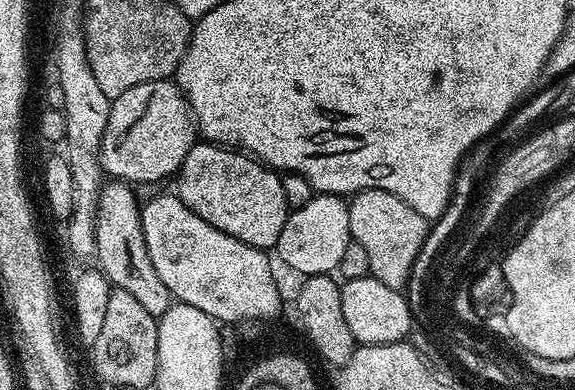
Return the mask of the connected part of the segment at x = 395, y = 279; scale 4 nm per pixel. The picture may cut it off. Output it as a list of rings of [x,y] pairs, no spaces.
[[[362,189],[348,202],[348,206],[350,235],[352,241],[367,251],[371,276],[379,279],[379,283],[387,283],[387,287],[404,290],[408,286],[416,257],[431,230],[430,222],[425,221],[419,211],[403,203],[401,197],[382,189]]]

